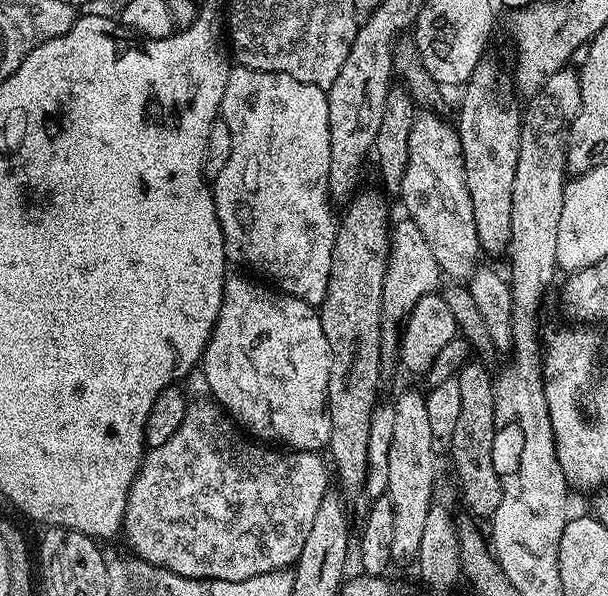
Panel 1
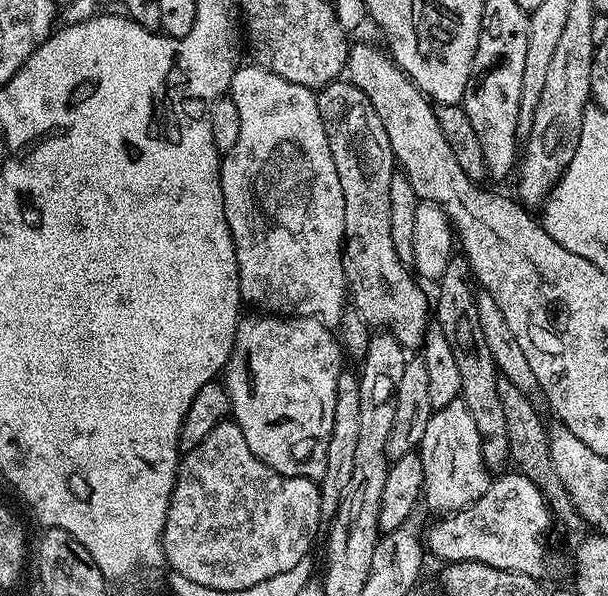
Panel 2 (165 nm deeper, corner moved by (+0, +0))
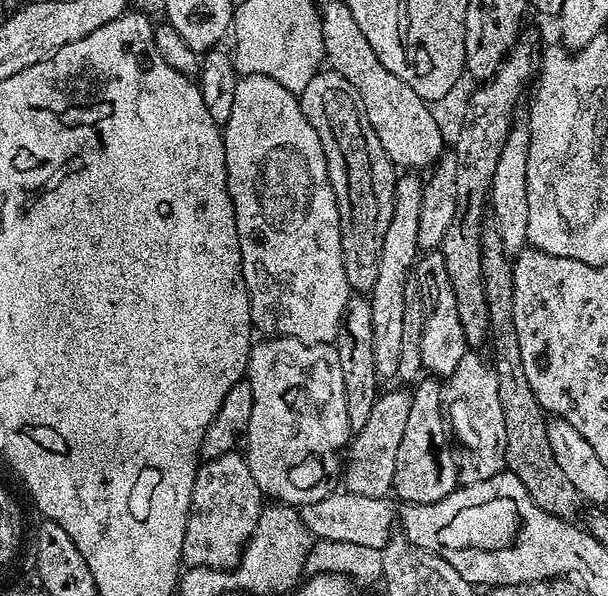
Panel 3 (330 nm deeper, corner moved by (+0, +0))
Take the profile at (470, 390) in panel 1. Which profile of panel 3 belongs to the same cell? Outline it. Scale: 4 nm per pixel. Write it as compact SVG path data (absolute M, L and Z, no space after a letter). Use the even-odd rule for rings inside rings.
M528 34L521 35L496 73L473 90L468 109L464 112L464 121L460 124L460 133L456 136L454 218L438 250L446 262L446 274L450 274L450 287L454 289L462 334L466 334L468 347L472 350L483 349L489 339L490 319L482 282L482 226L490 208L494 169L498 166L498 157L502 155L502 146L506 146L506 134L510 134L512 129L512 115L524 92L524 84L531 85L537 72L538 48L536 52L536 44Z

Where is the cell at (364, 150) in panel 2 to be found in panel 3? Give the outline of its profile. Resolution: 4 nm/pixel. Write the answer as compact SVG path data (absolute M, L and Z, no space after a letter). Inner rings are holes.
M331 70L317 72L314 78L310 78L306 90L298 93L298 99L302 114L306 114L306 122L314 126L314 134L318 134L318 142L322 142L328 177L338 206L342 234L342 266L346 270L346 282L353 293L371 293L374 281L378 279L378 254L382 254L382 237L386 235L386 226L390 226L390 214L394 210L397 169L386 150L382 150L382 142L378 142L378 134L374 134L366 118L366 110L362 110L362 98L358 98L358 90L354 90L354 86L350 86L350 82L342 78L342 74Z

